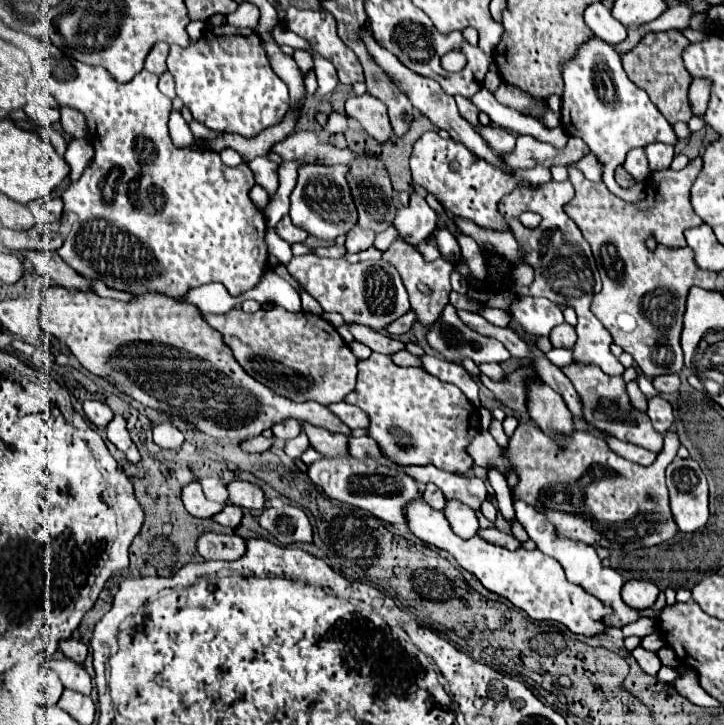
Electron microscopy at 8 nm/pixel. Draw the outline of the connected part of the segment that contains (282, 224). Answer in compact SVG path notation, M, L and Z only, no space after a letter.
M288 215L278 221L278 225L274 227L274 231L276 231L284 241L288 241L288 243L304 243L304 239L308 237L308 233L304 233L304 229L292 225L292 221L290 221Z

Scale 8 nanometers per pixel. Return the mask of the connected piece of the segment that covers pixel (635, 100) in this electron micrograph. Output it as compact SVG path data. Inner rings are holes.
M594 37L584 43L576 55L576 59L564 65L564 95L562 95L562 117L560 125L568 135L576 135L586 141L596 159L602 165L602 181L604 185L624 201L642 201L642 187L622 189L614 181L614 169L624 163L624 157L634 147L644 147L656 141L676 143L676 135L672 125L662 117L662 113L654 107L640 87L636 87L622 69L620 55L612 45L606 45L602 39ZM608 95L608 103L602 99Z

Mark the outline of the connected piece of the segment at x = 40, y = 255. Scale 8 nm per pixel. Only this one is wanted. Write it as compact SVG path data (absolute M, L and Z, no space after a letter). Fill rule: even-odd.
M26 251L24 257L34 265L40 275L52 279L56 285L66 289L84 289L84 293L92 291L92 283L86 277L78 275L74 269L70 269L60 257L56 257L56 253Z

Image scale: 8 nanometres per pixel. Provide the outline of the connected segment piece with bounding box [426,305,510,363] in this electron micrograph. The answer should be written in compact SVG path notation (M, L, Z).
M448 305L436 321L428 329L430 347L440 353L446 361L462 361L470 357L474 363L504 363L510 359L508 349L492 337L480 335L466 327L456 313L452 313L452 305Z

